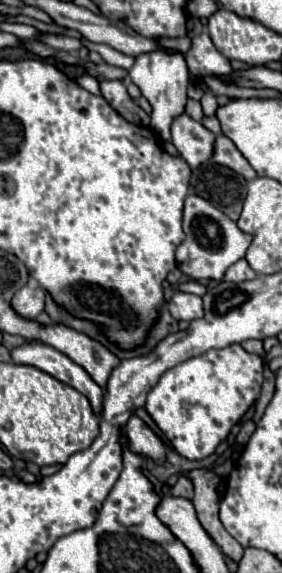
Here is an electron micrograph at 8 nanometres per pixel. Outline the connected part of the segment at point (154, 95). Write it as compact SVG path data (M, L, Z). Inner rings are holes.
M157 48L153 52L139 54L135 58L133 68L129 70L131 80L139 86L141 94L151 102L151 128L161 140L169 140L169 128L177 114L183 114L187 104L187 84L189 84L189 68L181 52L167 52L165 48Z

